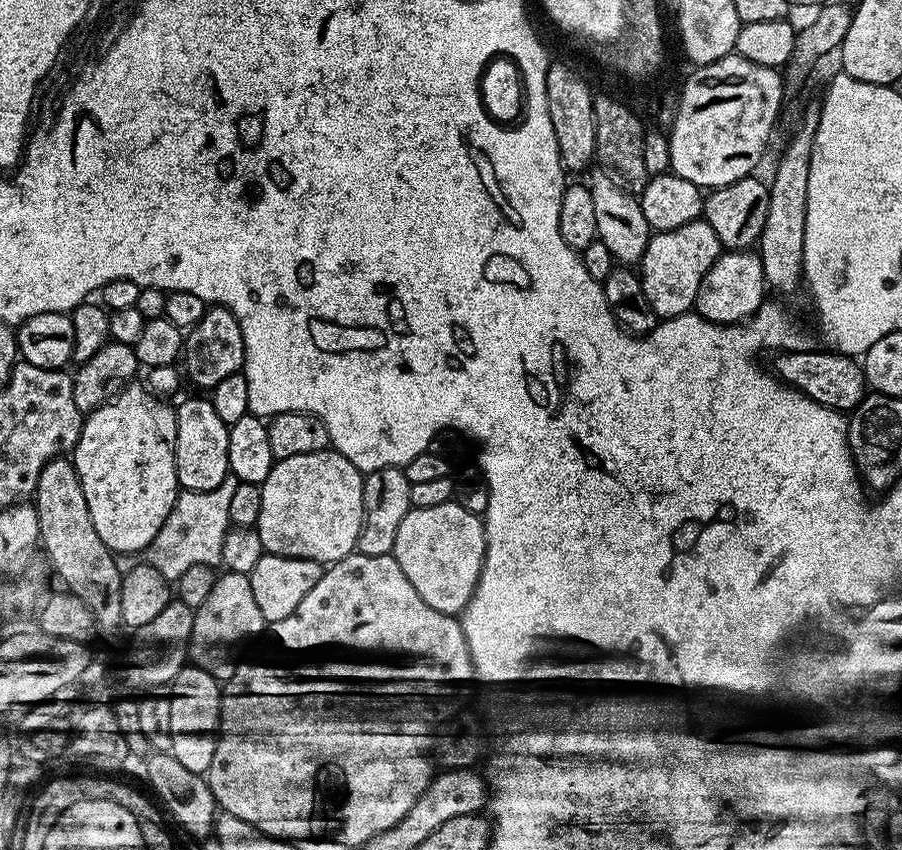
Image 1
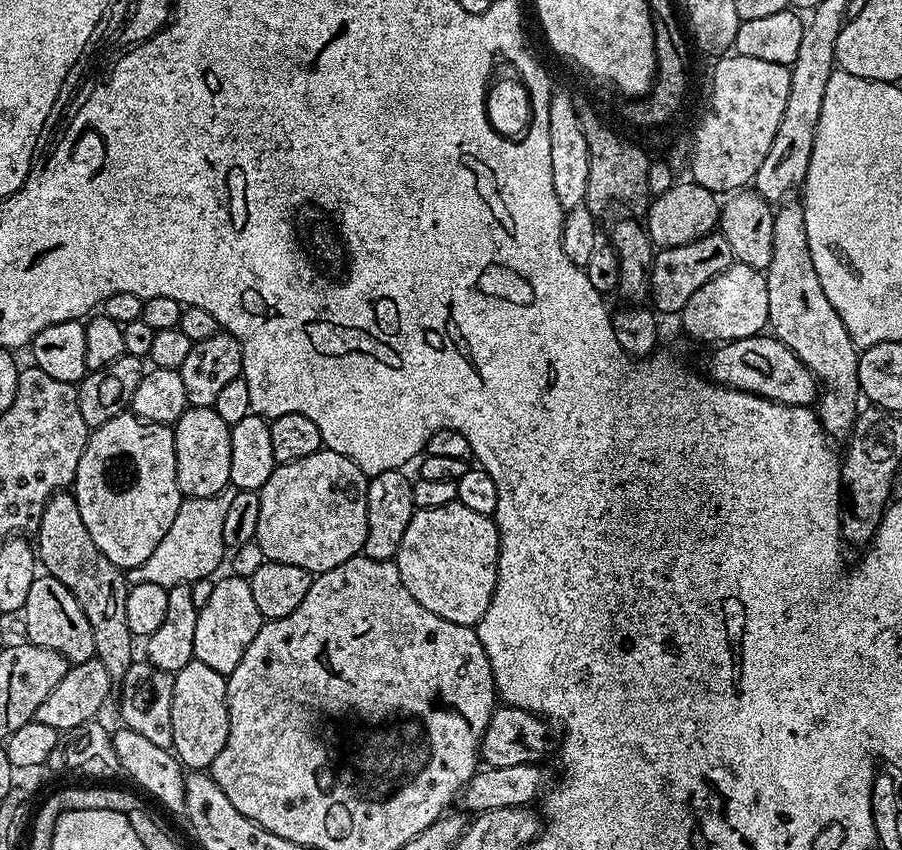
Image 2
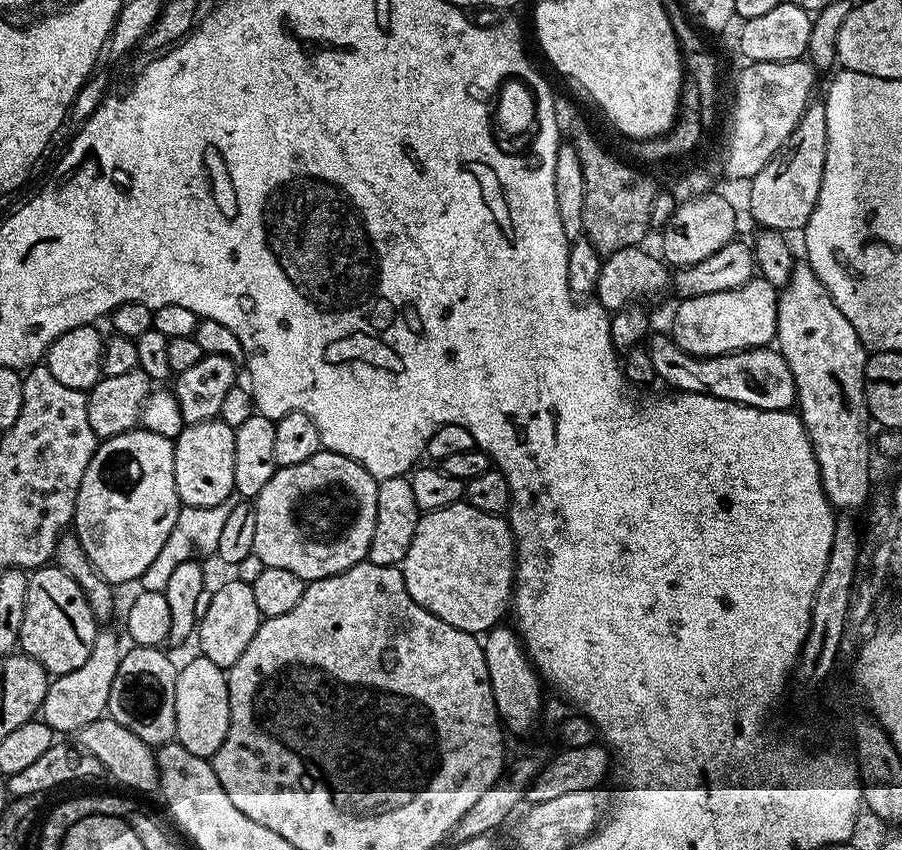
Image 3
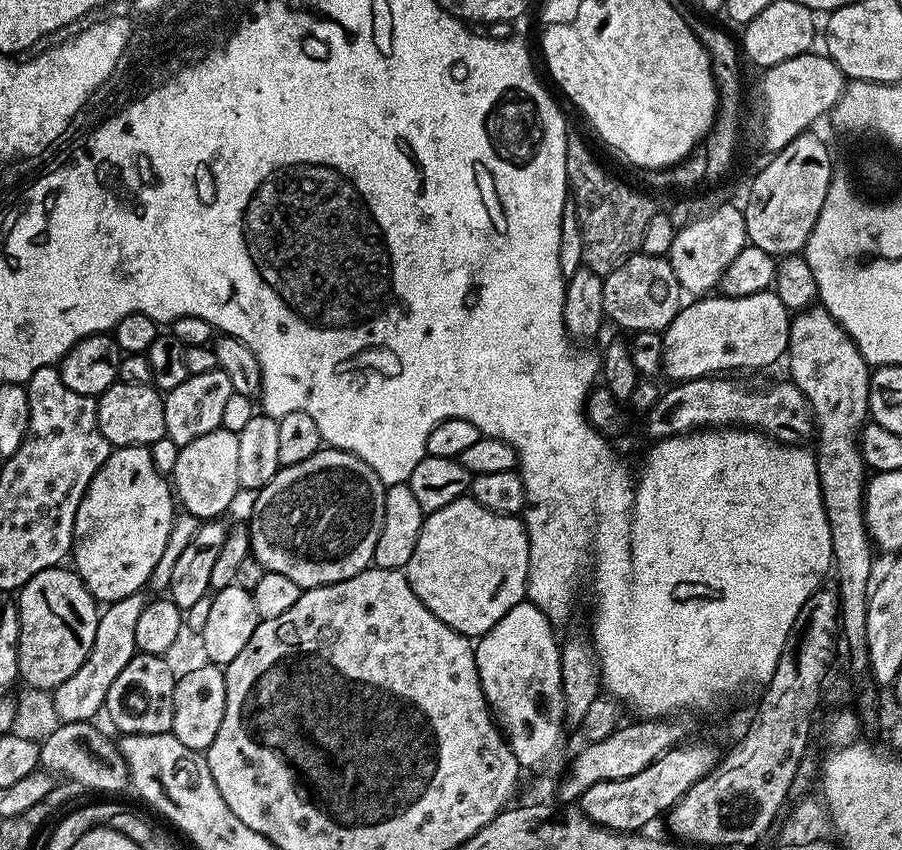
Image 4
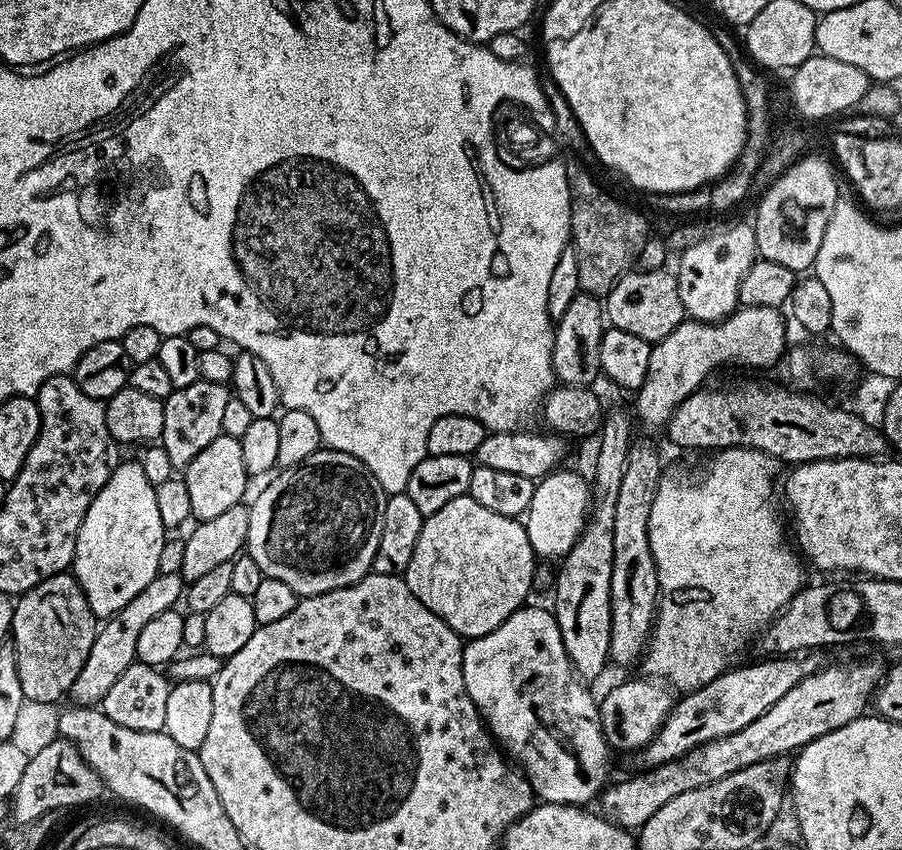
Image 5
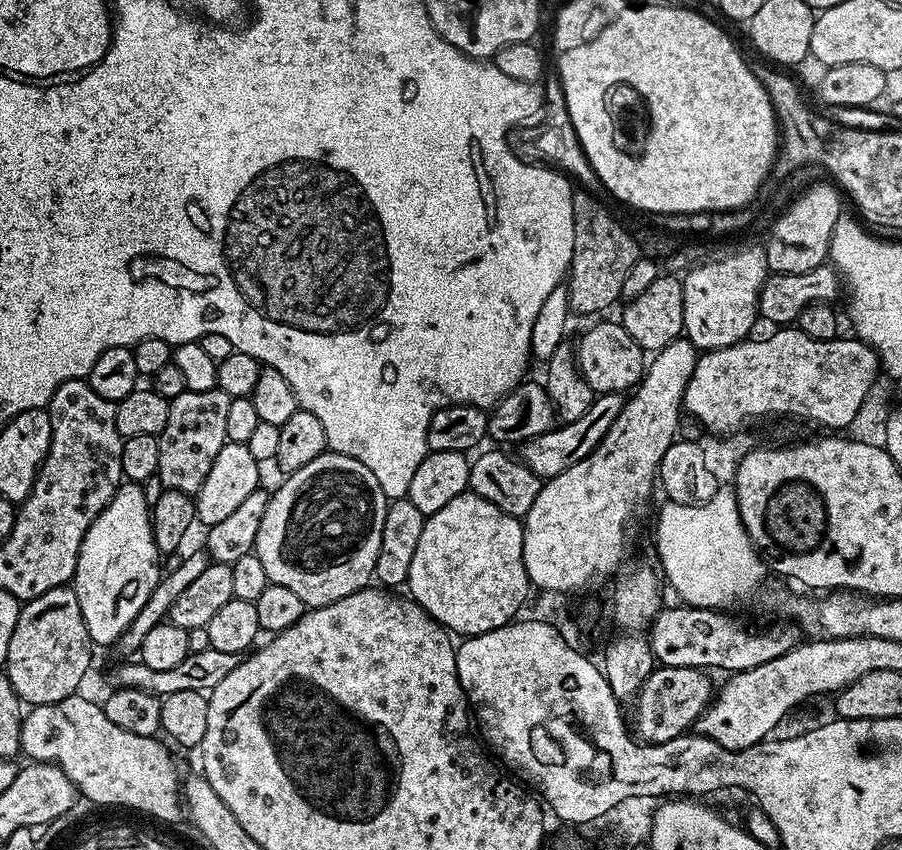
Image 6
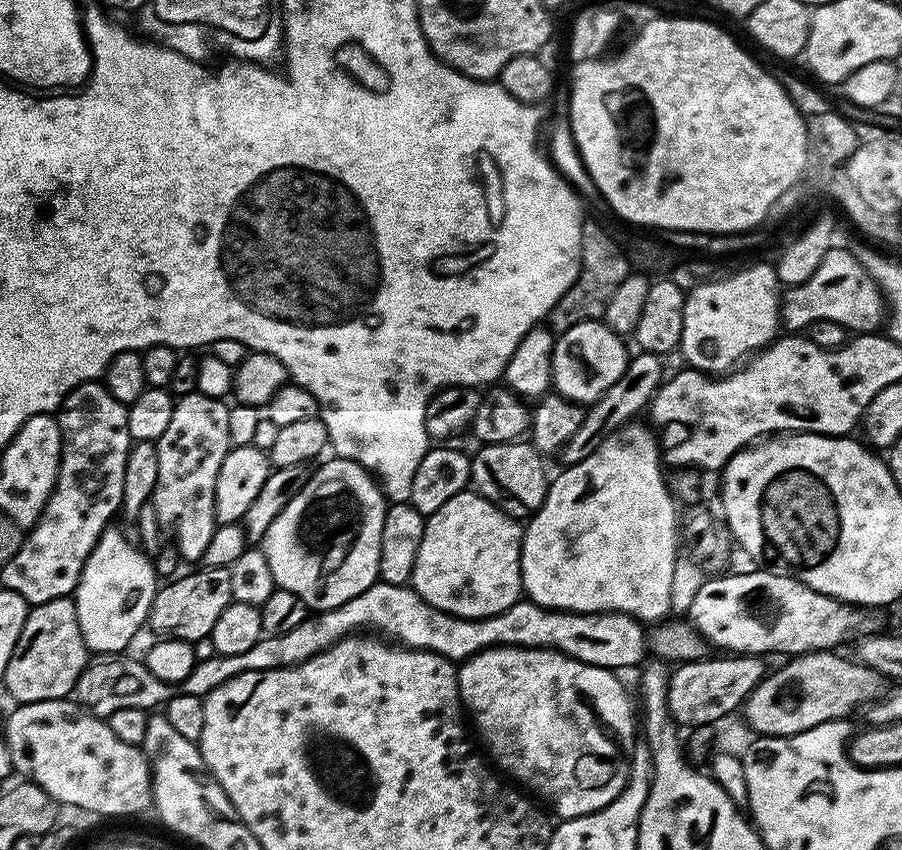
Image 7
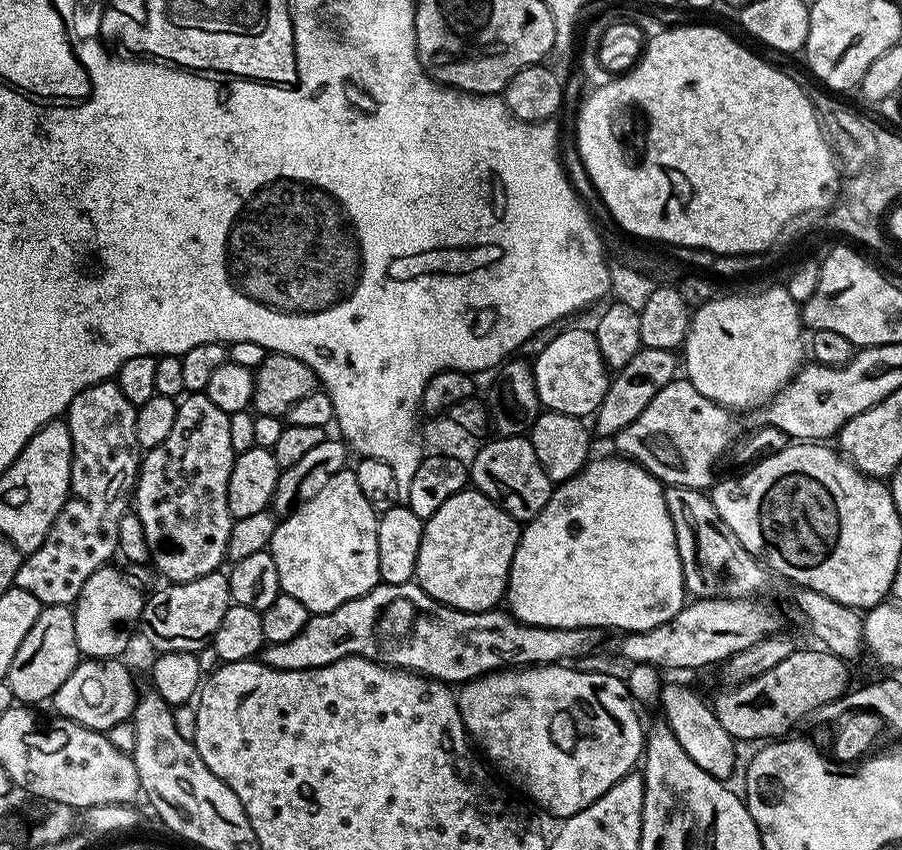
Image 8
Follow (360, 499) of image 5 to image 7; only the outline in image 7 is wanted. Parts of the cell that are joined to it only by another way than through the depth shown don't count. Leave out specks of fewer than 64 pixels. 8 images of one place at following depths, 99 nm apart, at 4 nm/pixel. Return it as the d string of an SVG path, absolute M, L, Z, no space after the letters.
M325 459L325 464L309 475L302 490L298 490L298 494L286 502L282 514L270 522L270 530L266 530L262 541L266 562L270 562L270 574L274 574L276 587L302 598L306 607L316 612L325 612L342 606L342 602L350 602L350 598L358 598L362 590L377 583L380 575L382 522L386 507L381 485L358 462L331 459Z

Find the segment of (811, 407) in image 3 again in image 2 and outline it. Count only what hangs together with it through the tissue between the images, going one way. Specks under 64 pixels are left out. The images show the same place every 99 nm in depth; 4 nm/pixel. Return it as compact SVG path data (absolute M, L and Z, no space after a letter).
M796 202L796 204L785 203L785 208L777 207L775 209L772 221L774 222L774 258L770 260L770 266L766 270L768 278L768 328L771 335L775 336L777 340L786 345L804 363L805 366L811 370L819 388L818 396L818 415L820 417L820 424L823 426L824 431L828 433L833 441L843 441L845 438L852 435L852 428L856 424L856 417L858 415L858 407L856 403L861 403L862 393L860 391L860 383L858 382L858 362L860 357L858 349L852 343L850 334L846 330L846 326L842 322L842 318L838 318L838 310L834 310L834 306L830 306L830 298L826 298L826 290L822 290L822 282L818 282L818 270L814 270L814 258L810 258L810 242L806 238L806 222L804 221L804 205L803 203Z

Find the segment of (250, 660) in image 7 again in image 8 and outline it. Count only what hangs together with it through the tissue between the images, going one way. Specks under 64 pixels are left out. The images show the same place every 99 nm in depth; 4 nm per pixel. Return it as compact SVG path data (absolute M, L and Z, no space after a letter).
M381 582L375 588L371 588L366 594L362 594L358 598L354 598L350 602L338 606L334 610L309 615L306 626L302 626L302 630L298 630L298 634L294 634L294 638L289 638L286 642L268 644L263 649L262 662L274 670L310 670L311 668L330 666L347 656L361 656L367 660L373 660L375 664L386 664L389 668L402 668L405 672L414 672L418 676L429 676L431 680L441 680L449 686L459 686L468 683L470 680L477 680L479 676L484 676L487 672L499 672L502 668L526 668L534 664L576 662L579 661L576 660L579 656L586 655L591 648L596 648L600 644L602 632L598 628L547 628L546 626L530 626L529 624L522 623L521 620L515 620L511 611L500 611L467 612L466 610L458 610L457 608L446 606L434 598L430 598L430 594L423 592L419 584L415 582L406 584L386 584Z

